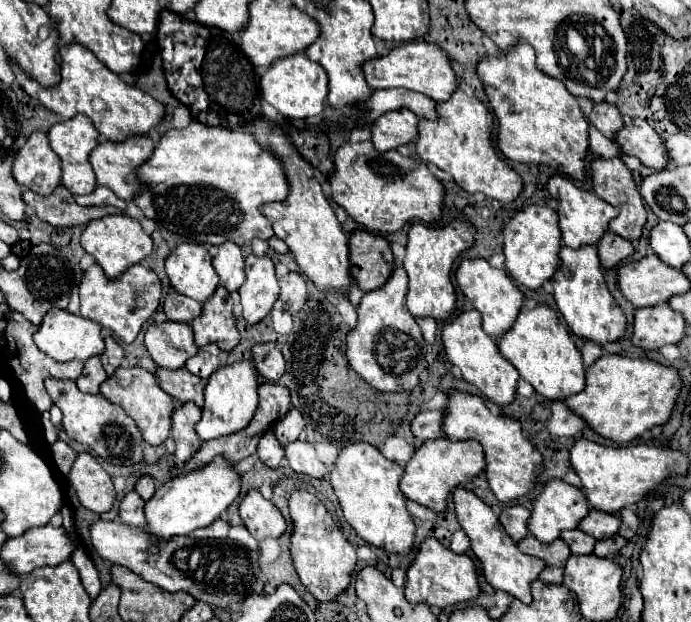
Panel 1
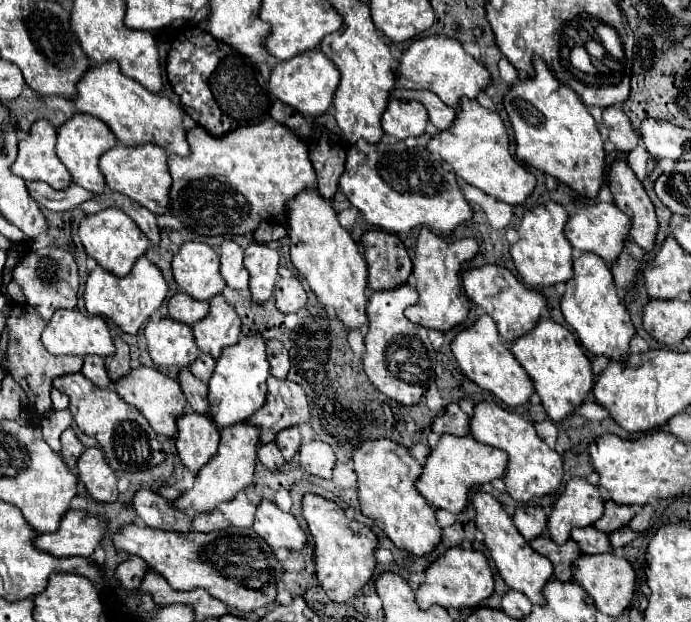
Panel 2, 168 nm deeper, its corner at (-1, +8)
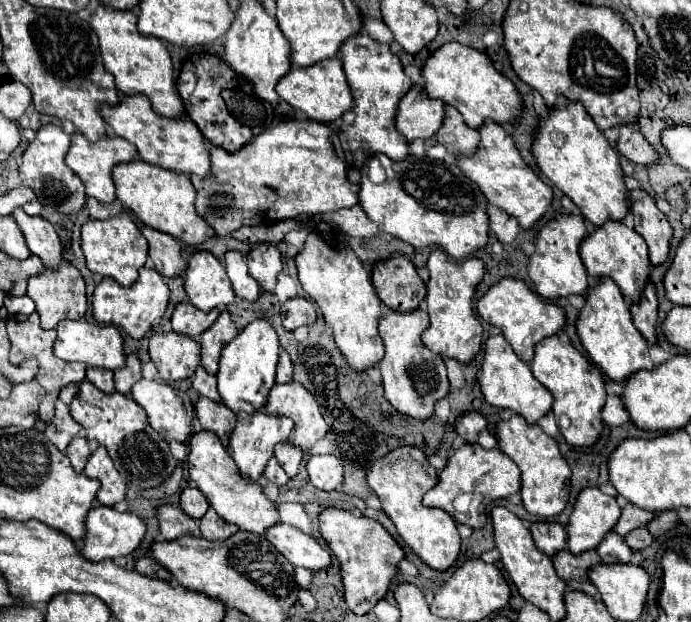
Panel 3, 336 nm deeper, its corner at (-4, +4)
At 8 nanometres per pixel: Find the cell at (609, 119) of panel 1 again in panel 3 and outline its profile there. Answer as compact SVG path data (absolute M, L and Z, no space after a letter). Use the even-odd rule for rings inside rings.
M622 125L620 127L620 139L618 139L618 151L626 159L638 165L654 165L660 161L660 155L652 149L652 145L644 139L644 135L636 129L636 125Z

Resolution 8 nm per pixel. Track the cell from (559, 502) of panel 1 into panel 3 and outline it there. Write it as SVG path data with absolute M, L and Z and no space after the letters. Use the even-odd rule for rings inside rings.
M598 487L580 491L568 523L568 549L574 555L596 549L602 537L614 529L620 513L616 499L604 495Z

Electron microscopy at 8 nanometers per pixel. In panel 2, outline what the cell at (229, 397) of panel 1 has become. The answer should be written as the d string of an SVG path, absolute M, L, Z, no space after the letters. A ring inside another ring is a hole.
M259 335L241 337L239 343L223 349L217 359L213 377L209 379L209 417L217 429L243 423L265 403L269 377L269 361L265 355L265 341Z

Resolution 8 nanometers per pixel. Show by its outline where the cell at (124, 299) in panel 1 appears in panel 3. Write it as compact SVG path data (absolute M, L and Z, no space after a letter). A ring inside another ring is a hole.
M142 267L138 281L130 287L124 287L114 279L102 279L102 283L96 285L96 291L92 295L92 309L94 309L92 315L98 323L122 327L132 339L142 339L150 331L154 319L160 319L164 315L168 305L168 295L170 289L164 283L164 277L154 269Z

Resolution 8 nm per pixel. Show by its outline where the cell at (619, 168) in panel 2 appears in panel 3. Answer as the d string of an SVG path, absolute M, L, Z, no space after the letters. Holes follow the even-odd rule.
M632 191L628 201L634 215L634 229L648 243L652 265L662 265L670 255L672 225L646 191Z

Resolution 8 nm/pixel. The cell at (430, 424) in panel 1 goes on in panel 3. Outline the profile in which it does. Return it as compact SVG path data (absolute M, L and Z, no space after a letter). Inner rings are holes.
M470 411L466 415L462 415L456 423L456 433L464 439L468 439L470 443L476 443L478 441L478 435L480 431L488 429L488 419L476 411Z

